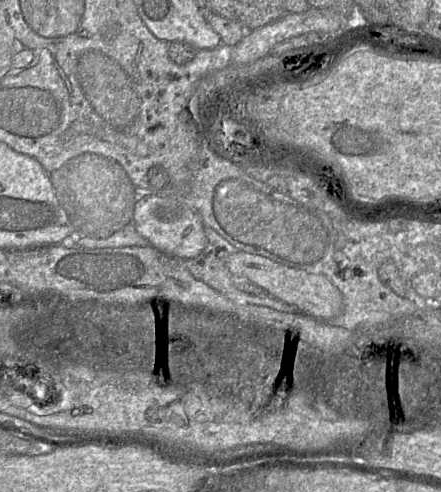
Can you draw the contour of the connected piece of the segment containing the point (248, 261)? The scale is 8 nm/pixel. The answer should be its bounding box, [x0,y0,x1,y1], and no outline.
[228,251,342,320]

